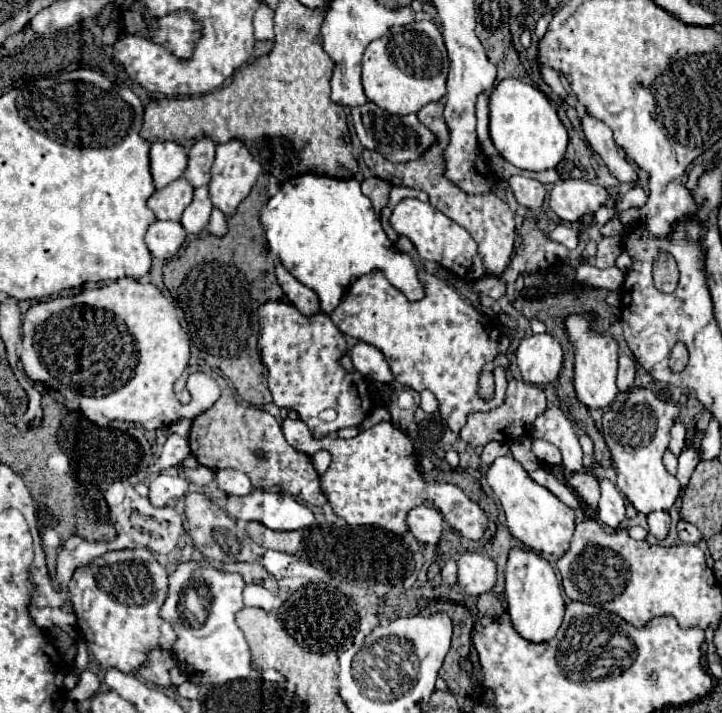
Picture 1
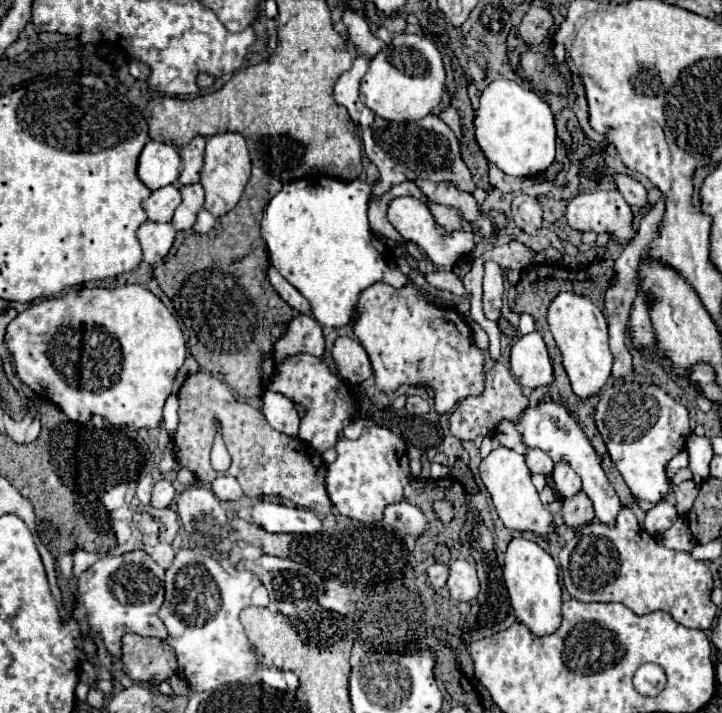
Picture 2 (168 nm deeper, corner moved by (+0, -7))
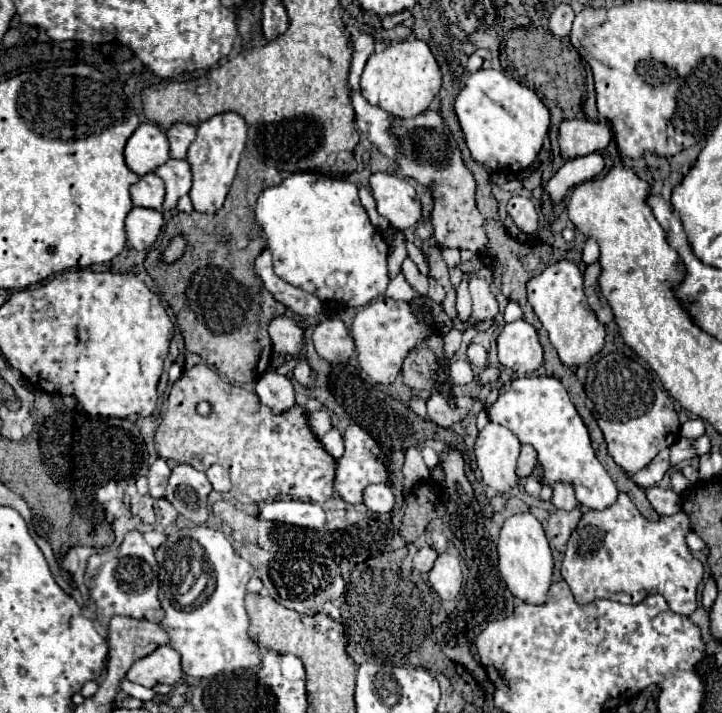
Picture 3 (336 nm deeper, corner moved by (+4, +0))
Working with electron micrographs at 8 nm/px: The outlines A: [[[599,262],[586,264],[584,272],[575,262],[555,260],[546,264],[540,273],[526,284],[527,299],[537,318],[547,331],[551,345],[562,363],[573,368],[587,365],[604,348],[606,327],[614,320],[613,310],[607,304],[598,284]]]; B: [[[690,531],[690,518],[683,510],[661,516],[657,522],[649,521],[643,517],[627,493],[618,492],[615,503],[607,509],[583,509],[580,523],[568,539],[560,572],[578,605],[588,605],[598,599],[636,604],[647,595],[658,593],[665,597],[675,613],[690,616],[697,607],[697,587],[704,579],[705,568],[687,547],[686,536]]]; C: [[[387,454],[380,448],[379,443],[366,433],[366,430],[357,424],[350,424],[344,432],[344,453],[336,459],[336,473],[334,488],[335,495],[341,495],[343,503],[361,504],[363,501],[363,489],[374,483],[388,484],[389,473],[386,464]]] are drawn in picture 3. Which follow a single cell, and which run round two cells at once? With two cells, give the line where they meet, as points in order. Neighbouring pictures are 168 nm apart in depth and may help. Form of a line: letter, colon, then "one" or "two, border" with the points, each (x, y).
A: two, border (582, 272), (583, 294), (588, 306), (604, 326)
B: one
C: one

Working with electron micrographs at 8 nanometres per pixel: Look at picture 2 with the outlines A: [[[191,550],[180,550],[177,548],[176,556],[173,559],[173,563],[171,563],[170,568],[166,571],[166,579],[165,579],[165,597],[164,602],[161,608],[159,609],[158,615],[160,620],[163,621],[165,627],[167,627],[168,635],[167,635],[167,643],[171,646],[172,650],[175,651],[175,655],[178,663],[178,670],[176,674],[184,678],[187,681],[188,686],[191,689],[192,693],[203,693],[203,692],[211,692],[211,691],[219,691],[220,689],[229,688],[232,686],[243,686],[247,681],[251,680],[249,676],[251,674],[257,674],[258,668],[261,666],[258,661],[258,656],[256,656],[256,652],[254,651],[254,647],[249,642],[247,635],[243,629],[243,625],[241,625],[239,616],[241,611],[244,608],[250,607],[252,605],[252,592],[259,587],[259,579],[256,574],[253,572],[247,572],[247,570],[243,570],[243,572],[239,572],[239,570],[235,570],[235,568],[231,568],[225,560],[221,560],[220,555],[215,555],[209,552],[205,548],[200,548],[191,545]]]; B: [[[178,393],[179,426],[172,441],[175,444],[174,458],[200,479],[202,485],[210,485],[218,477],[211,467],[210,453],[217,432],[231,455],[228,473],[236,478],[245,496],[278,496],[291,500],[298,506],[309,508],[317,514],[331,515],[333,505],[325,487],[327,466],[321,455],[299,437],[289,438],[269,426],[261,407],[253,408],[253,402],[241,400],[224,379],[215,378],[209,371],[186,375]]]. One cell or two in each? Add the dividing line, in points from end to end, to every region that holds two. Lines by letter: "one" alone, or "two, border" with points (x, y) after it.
A: one
B: one

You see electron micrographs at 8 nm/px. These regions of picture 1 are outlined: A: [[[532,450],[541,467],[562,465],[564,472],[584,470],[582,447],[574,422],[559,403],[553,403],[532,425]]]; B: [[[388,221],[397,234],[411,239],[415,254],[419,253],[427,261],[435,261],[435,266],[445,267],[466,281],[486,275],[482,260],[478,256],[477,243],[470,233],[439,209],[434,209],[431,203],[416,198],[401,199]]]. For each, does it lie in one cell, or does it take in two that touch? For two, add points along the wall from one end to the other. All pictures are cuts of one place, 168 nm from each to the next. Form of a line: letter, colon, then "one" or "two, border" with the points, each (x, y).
A: two, border (534, 438), (548, 440), (560, 453), (561, 464)
B: one

